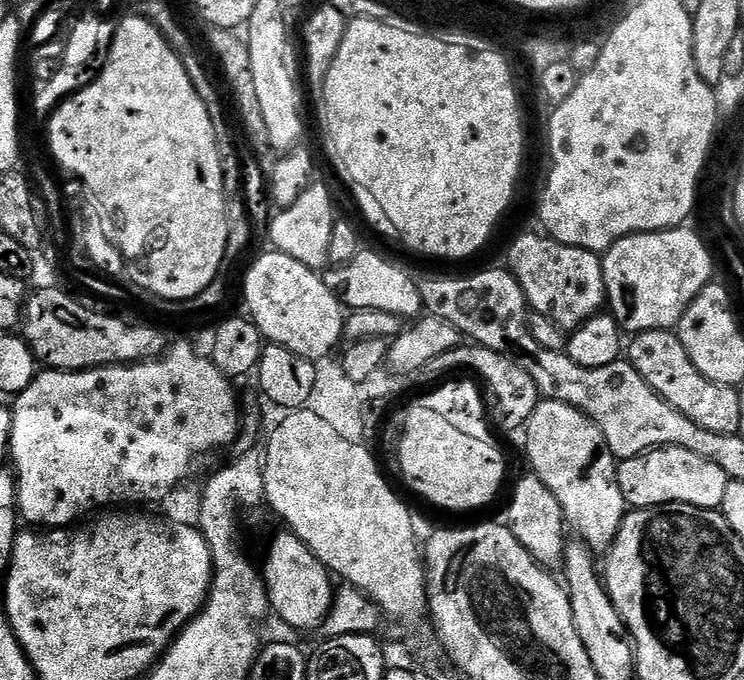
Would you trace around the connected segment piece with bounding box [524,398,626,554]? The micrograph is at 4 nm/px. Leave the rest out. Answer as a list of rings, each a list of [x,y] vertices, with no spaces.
[[[543,399],[525,423],[526,454],[531,471],[554,494],[567,515],[576,520],[583,543],[593,553],[607,553],[626,522],[626,502],[615,480],[617,461],[602,433],[579,408],[561,400]]]

